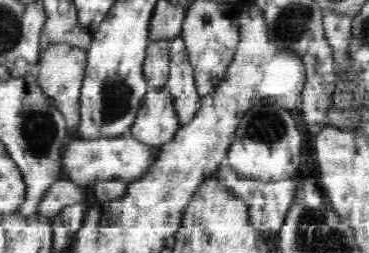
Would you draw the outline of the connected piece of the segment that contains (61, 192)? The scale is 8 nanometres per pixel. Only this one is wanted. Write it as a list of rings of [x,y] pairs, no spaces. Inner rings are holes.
[[[67,179],[55,182],[53,188],[46,194],[45,200],[41,202],[41,208],[37,213],[42,217],[54,217],[70,204],[87,202],[87,194],[86,196],[83,194],[82,188]]]

